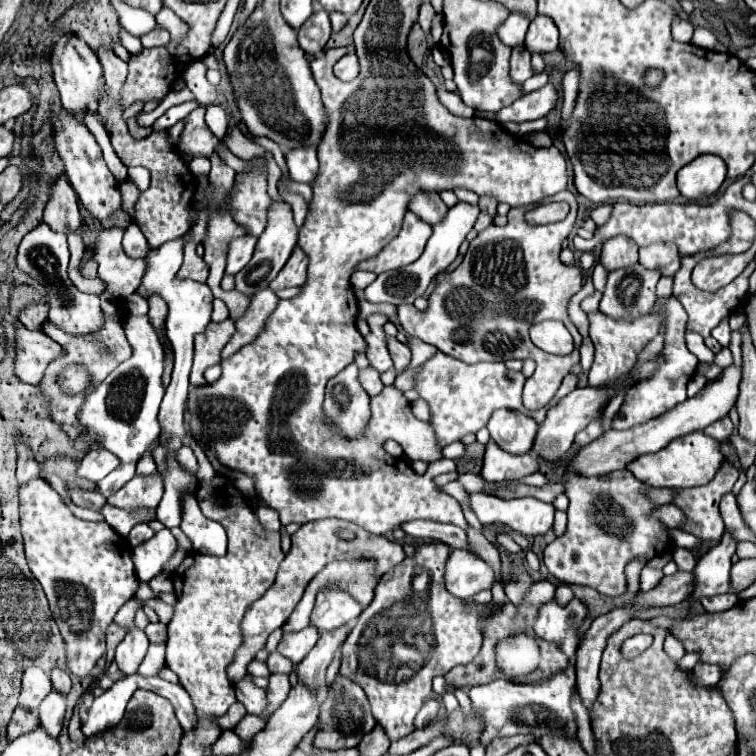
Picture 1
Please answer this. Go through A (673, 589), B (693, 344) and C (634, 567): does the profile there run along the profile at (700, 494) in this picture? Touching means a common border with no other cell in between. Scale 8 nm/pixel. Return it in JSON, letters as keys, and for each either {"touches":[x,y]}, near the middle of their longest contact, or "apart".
{"A":"apart","B":"apart","C":"apart"}

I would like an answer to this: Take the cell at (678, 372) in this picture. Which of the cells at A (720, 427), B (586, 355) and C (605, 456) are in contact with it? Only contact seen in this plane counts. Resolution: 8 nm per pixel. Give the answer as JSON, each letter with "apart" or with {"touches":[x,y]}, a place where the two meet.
{"A":"apart","B":"apart","C":{"touches":[650,419]}}

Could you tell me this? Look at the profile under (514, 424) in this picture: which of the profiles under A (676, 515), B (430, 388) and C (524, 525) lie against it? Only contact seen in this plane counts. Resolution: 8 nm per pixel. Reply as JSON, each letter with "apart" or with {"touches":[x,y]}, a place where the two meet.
{"A":"apart","B":{"touches":[505,408]},"C":"apart"}

